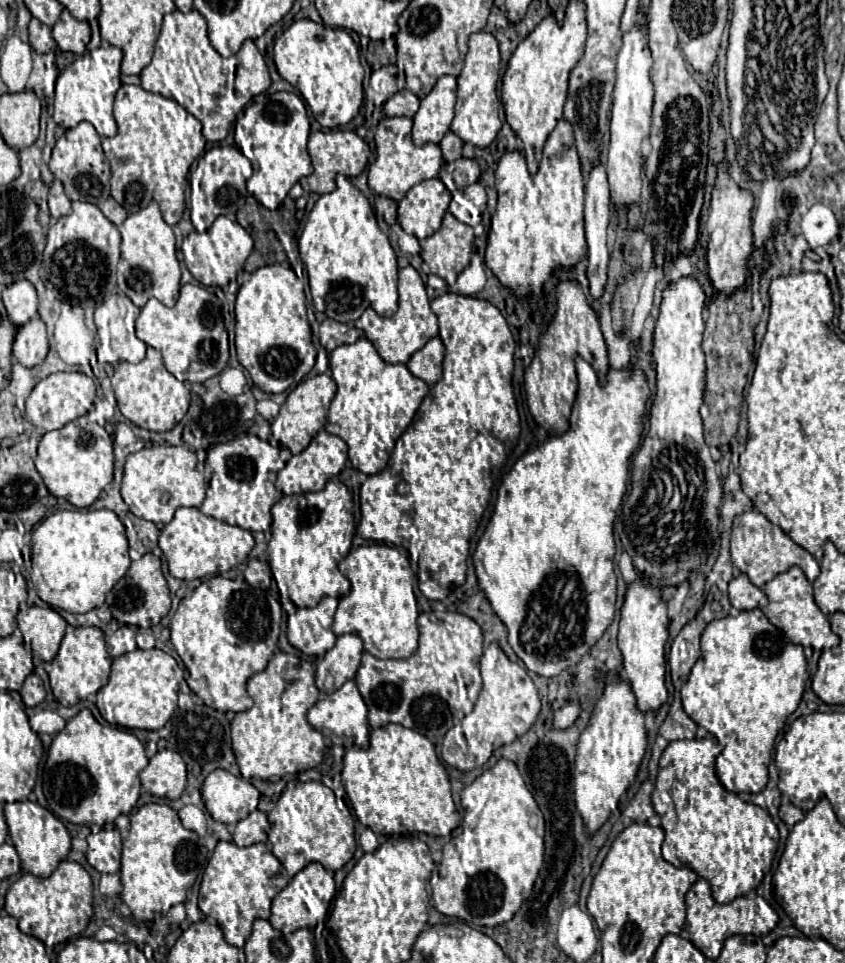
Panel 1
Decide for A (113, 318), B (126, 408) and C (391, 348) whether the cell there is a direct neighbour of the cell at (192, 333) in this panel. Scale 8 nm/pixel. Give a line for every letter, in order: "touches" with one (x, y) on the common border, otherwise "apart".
A: touches (135, 332)
B: touches (166, 367)
C: apart

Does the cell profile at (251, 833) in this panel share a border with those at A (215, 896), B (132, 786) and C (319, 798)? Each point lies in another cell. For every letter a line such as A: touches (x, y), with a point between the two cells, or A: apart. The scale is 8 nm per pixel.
A: touches (247, 845)
B: apart
C: touches (268, 828)

